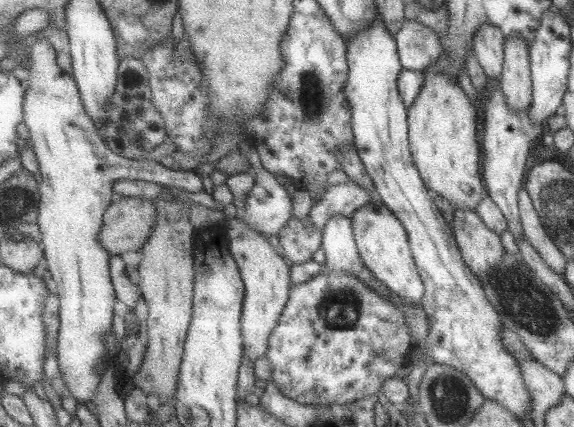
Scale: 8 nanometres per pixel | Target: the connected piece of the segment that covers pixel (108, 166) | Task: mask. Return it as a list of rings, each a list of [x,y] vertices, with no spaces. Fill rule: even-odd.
[[[47,38],[37,39],[31,47],[32,77],[30,84],[26,87],[26,117],[24,124],[31,132],[33,149],[38,154],[40,167],[42,170],[42,181],[39,183],[41,191],[38,208],[39,230],[42,235],[42,243],[45,246],[45,260],[48,264],[48,271],[52,275],[56,285],[56,292],[59,295],[61,307],[61,330],[58,334],[58,361],[62,375],[77,401],[78,405],[87,404],[93,401],[99,384],[101,375],[97,368],[101,368],[103,360],[110,359],[107,350],[107,341],[104,336],[114,331],[115,306],[118,304],[118,296],[113,277],[111,276],[111,258],[109,251],[100,241],[105,214],[107,209],[114,203],[113,185],[116,180],[146,180],[164,184],[171,188],[182,189],[188,192],[201,192],[203,190],[203,179],[194,170],[185,171],[183,169],[172,170],[165,167],[160,162],[135,160],[125,158],[117,154],[107,145],[105,136],[91,115],[87,114],[83,104],[82,94],[79,90],[78,82],[74,75],[69,75],[61,71],[57,64],[57,50],[53,48]]]

